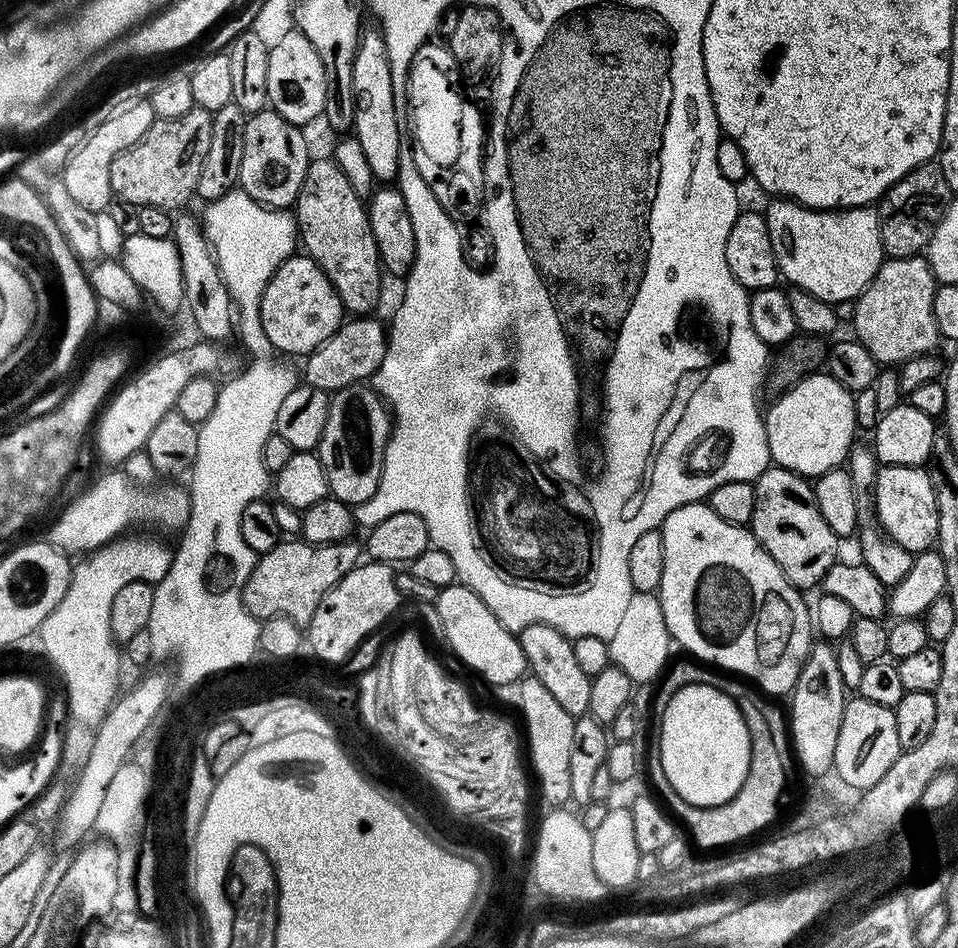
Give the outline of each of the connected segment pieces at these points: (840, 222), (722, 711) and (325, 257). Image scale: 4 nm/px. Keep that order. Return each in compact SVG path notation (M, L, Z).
M783 198L773 199L771 203L764 212L766 226L770 230L770 246L774 246L774 258L781 277L785 281L788 279L792 288L806 290L814 294L814 298L822 298L833 306L838 302L855 300L862 290L866 290L886 259L880 233L880 213L875 207L821 210Z
M713 683L683 687L667 703L662 717L662 770L676 793L699 808L730 802L742 790L750 766L750 734L739 703L716 687Z
M335 159L309 163L294 215L303 251L322 266L345 309L352 314L371 313L371 308L380 300L382 269L378 246L370 230L365 201L354 194L354 186L346 182L346 174L342 174Z

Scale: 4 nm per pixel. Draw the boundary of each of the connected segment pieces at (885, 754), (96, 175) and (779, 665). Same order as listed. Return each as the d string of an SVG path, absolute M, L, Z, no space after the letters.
M859 698L849 699L844 706L841 729L838 732L837 748L834 750L834 772L840 775L844 784L863 790L874 786L886 770L901 754L898 742L898 722L896 713L878 702L866 702Z
M147 99L130 106L130 110L122 110L122 114L114 114L114 118L102 122L98 130L88 135L88 139L80 149L66 162L62 173L67 193L74 198L75 202L78 202L79 206L95 213L107 209L113 198L110 186L110 162L114 162L114 158L122 154L122 150L137 144L157 119L152 101Z
M707 502L687 504L674 510L664 519L662 531L664 565L658 595L669 636L697 661L737 672L753 680L764 692L773 692L776 696L791 693L814 643L810 608L800 597L803 596L801 589L794 587L786 574L782 574L778 562L766 554L751 530L718 518Z

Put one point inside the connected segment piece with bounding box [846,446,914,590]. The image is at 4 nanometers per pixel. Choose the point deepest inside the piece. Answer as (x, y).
(890, 562)

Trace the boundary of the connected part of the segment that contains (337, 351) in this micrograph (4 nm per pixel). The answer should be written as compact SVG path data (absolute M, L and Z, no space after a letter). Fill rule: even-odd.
M358 316L347 319L334 335L320 348L308 354L302 378L307 384L329 394L348 385L363 383L371 379L380 368L388 349L387 329L374 316Z

